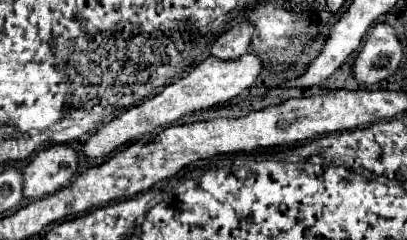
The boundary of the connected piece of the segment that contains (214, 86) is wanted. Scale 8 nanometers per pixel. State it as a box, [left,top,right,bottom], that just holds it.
[82,52,264,158]

